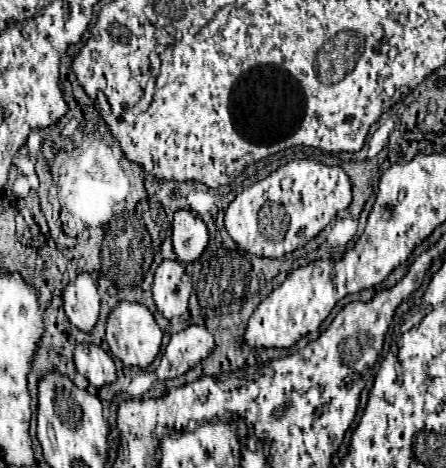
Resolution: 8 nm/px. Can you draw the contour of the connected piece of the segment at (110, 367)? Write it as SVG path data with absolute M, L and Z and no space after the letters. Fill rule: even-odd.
M77 345L75 349L75 367L81 375L89 379L95 387L105 387L115 383L115 363L109 353L105 353L99 345Z

